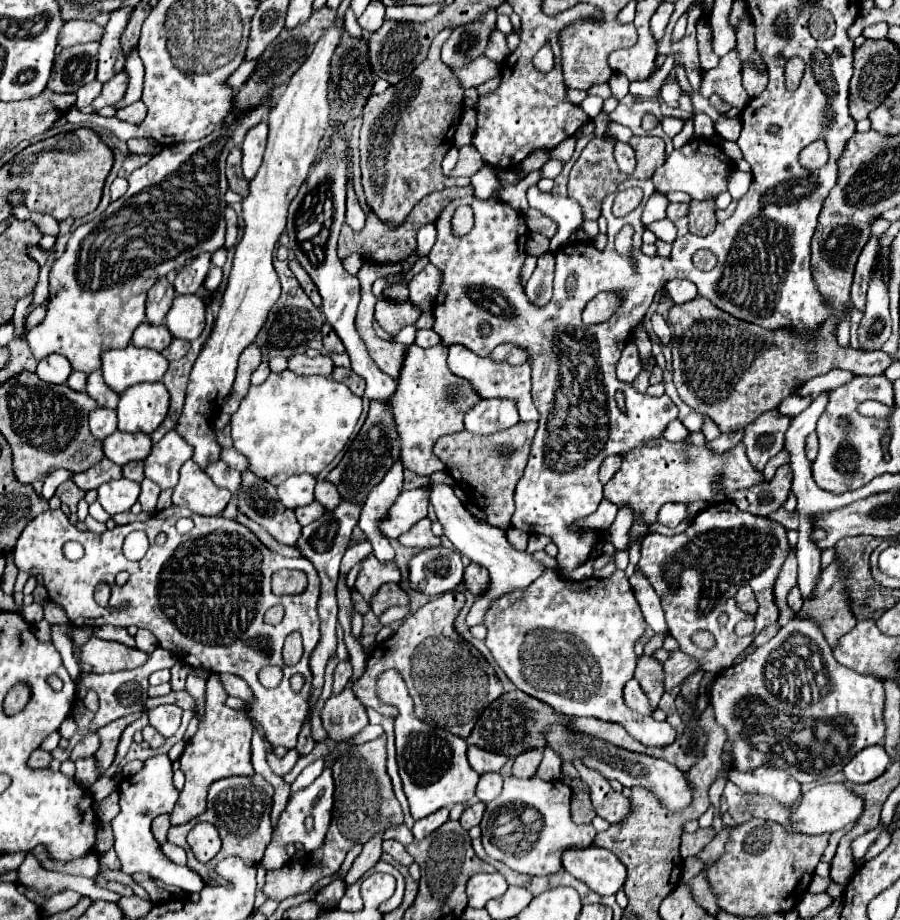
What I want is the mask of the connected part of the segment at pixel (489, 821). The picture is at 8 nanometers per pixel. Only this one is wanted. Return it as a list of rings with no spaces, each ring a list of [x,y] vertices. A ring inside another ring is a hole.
[[[506,777],[504,779],[504,787],[502,793],[486,803],[486,811],[480,823],[482,829],[482,845],[486,849],[486,853],[492,859],[498,859],[502,863],[506,863],[510,869],[520,871],[520,873],[528,873],[528,875],[548,875],[548,873],[556,873],[562,863],[560,863],[560,855],[566,849],[584,849],[592,845],[592,839],[596,835],[596,829],[592,825],[576,825],[570,817],[570,787],[564,785],[562,781],[542,781],[542,779],[518,779],[518,777]]]

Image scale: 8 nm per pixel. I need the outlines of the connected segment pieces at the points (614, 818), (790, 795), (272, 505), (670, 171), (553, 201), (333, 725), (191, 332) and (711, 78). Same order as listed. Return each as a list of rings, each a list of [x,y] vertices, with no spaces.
[[[576,765],[576,769],[582,781],[590,787],[590,797],[596,813],[610,825],[620,825],[630,813],[630,799],[626,799],[622,793],[616,793],[608,781],[604,781],[604,777],[584,769],[584,765]]]
[[[762,765],[746,773],[732,767],[728,771],[728,781],[738,785],[746,793],[770,795],[778,799],[784,807],[792,805],[792,801],[798,801],[802,797],[800,783],[788,771],[776,769],[772,765]]]
[[[252,471],[242,473],[240,489],[236,491],[238,509],[262,525],[278,543],[294,545],[300,537],[300,525],[294,517],[294,511],[284,509],[276,497],[276,487],[264,483]]]
[[[692,139],[680,149],[674,149],[672,155],[666,159],[666,163],[656,169],[652,181],[656,191],[668,193],[668,191],[684,191],[692,199],[704,201],[704,199],[714,199],[720,191],[726,191],[726,177],[732,169],[730,159],[724,155],[724,151],[706,139]]]
[[[532,185],[526,191],[526,199],[530,207],[542,211],[544,215],[552,217],[558,223],[558,233],[550,239],[550,251],[556,253],[568,243],[570,235],[582,227],[584,215],[582,215],[582,207],[578,205],[578,201],[570,197],[558,197],[552,193],[542,193],[536,185]]]
[[[350,687],[342,689],[340,693],[332,693],[322,711],[320,711],[322,727],[334,741],[344,741],[356,733],[360,733],[368,725],[366,709],[360,705],[358,697]]]
[[[176,295],[164,325],[168,331],[186,341],[194,341],[204,329],[204,299],[198,295]]]
[[[736,51],[722,57],[718,67],[702,75],[700,93],[704,97],[710,97],[716,93],[736,109],[744,109],[748,105],[750,97],[748,93],[744,93],[744,87],[742,87],[742,65],[740,65],[740,59],[736,57]]]

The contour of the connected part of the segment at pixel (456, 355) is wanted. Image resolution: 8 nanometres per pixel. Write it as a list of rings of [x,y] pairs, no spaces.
[[[452,345],[450,355],[448,355],[448,367],[456,377],[466,379],[480,399],[492,399],[492,397],[514,399],[518,403],[520,421],[538,421],[538,409],[534,407],[532,397],[530,397],[530,371],[532,369],[528,361],[512,367],[506,361],[494,361],[490,357],[476,357],[474,353],[468,353],[468,349],[460,345]]]

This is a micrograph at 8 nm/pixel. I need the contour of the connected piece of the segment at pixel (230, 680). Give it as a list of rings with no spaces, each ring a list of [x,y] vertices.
[[[220,674],[218,677],[220,677],[223,687],[229,696],[239,697],[244,701],[252,699],[252,693],[250,693],[248,684],[244,679],[230,674]]]

